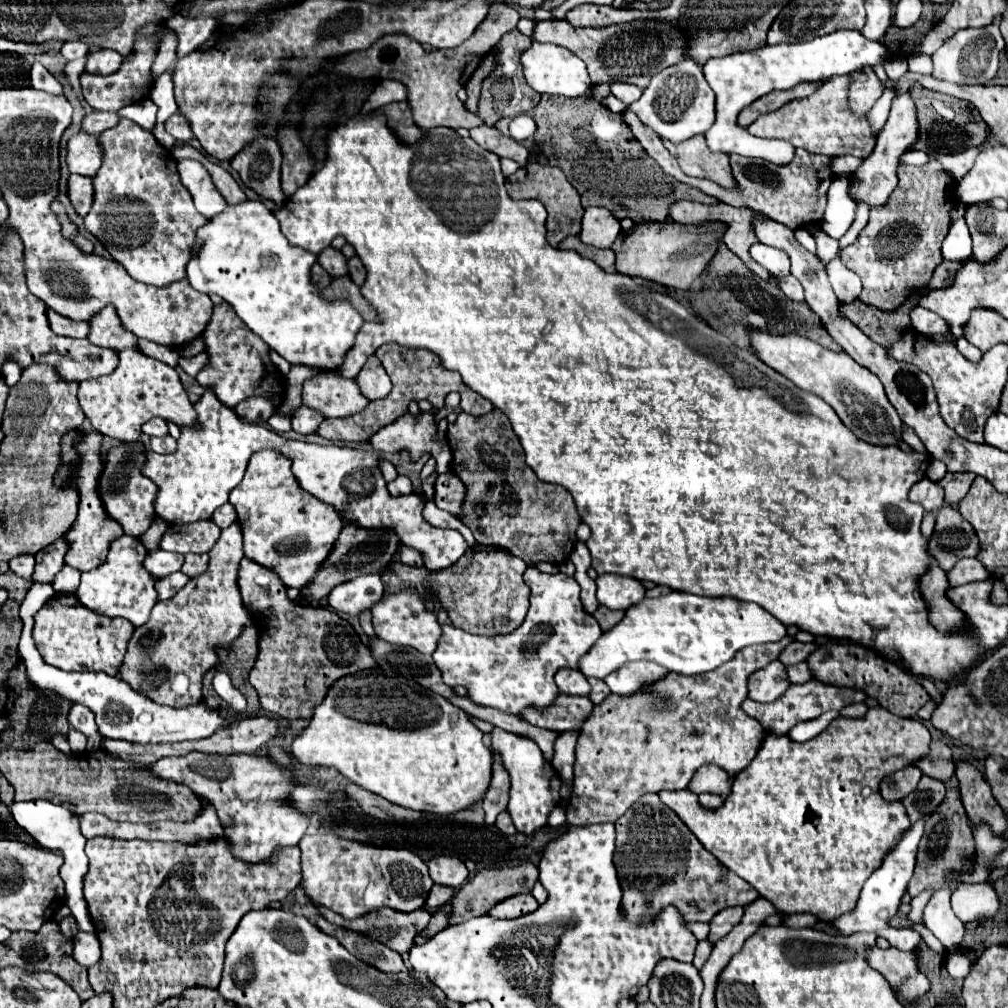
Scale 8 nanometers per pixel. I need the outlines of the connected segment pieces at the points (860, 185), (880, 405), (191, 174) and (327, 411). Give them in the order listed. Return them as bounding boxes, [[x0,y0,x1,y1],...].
[[849,93,919,207],[749,329,901,445],[177,159,227,219],[303,375,369,417]]

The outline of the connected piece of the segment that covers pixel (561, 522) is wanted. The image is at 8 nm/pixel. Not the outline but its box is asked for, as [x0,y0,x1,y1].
[447,409,581,567]

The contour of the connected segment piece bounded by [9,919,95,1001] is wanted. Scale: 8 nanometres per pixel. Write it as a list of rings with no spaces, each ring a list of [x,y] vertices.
[[[49,919],[43,923],[41,931],[29,933],[29,931],[15,931],[9,937],[9,965],[19,965],[25,967],[27,971],[51,971],[59,975],[67,985],[71,985],[81,1001],[91,999],[95,993],[87,981],[87,969],[81,967],[73,959],[73,939],[61,933],[61,927],[57,921]]]

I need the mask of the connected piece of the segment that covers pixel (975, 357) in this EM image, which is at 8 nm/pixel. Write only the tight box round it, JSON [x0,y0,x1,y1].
[957,337,981,361]

